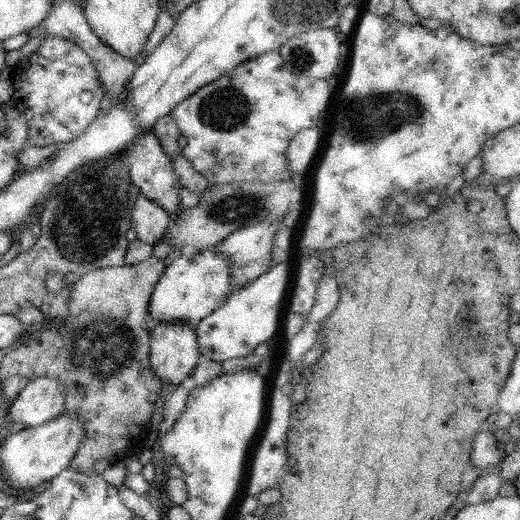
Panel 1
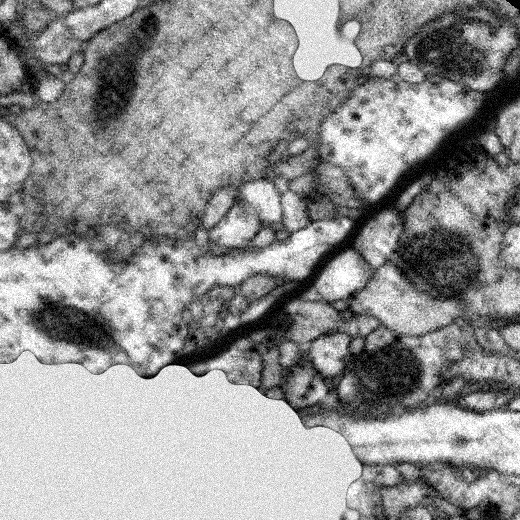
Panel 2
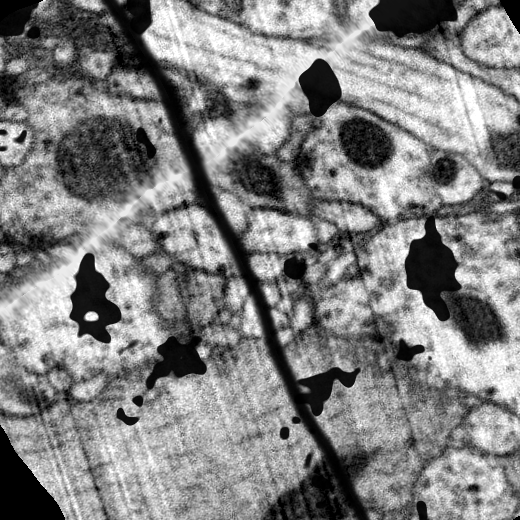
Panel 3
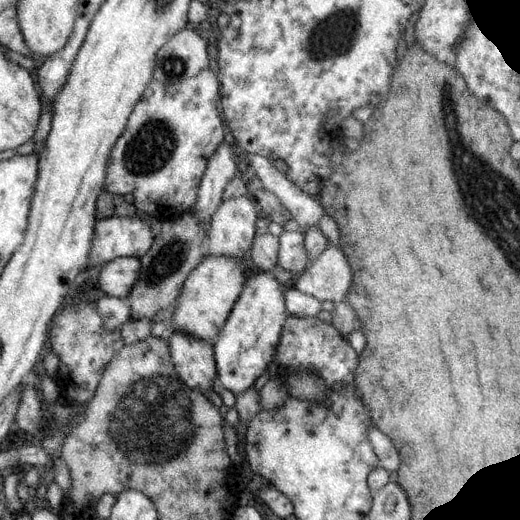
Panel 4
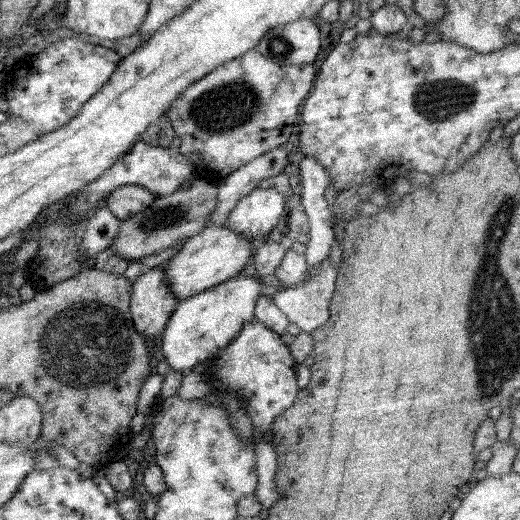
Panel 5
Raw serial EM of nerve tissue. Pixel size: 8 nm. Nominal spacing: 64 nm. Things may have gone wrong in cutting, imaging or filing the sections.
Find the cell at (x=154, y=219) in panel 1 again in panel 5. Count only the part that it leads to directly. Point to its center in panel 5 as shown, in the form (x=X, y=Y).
(x=126, y=200)

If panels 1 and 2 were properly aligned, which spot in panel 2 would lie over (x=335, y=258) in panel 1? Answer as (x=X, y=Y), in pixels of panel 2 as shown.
(x=194, y=224)

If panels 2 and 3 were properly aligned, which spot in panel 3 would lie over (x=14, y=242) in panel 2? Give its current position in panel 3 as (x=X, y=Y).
(x=472, y=403)

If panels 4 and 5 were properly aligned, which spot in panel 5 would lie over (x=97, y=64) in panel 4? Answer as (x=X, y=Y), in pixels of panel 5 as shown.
(x=218, y=9)

